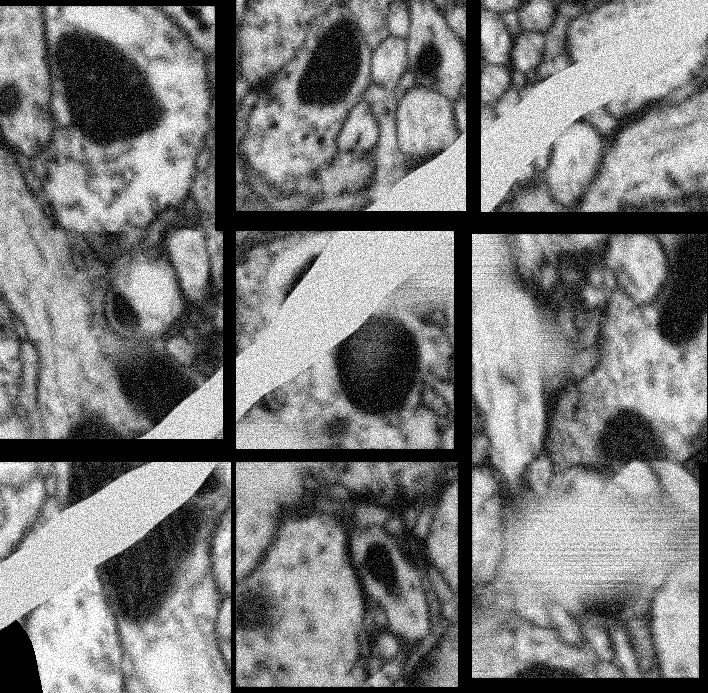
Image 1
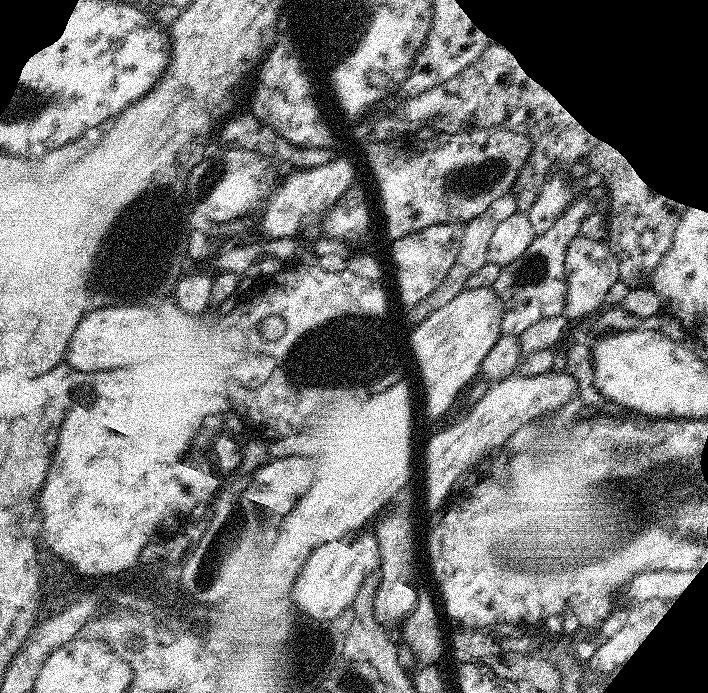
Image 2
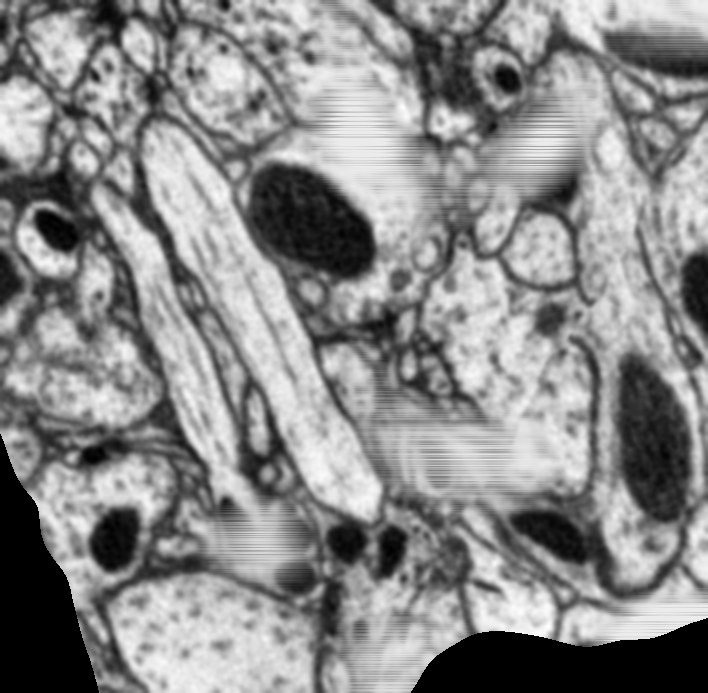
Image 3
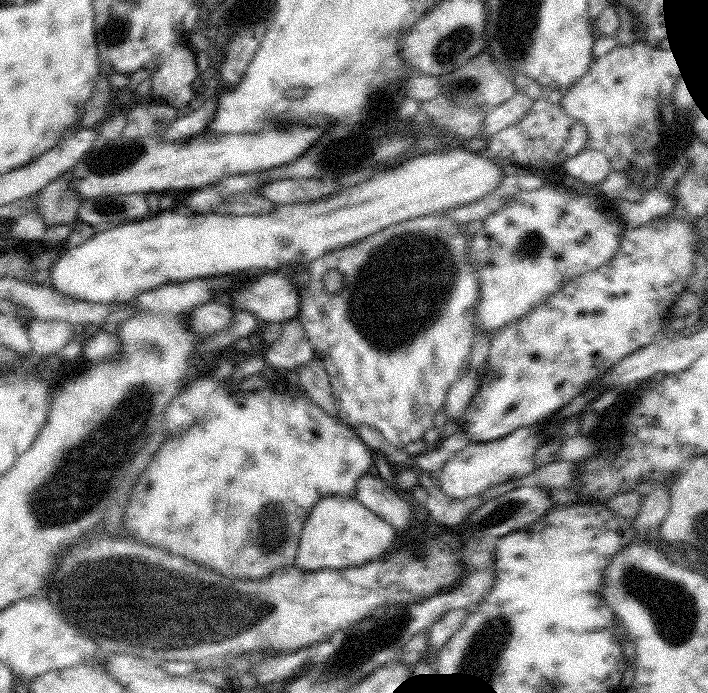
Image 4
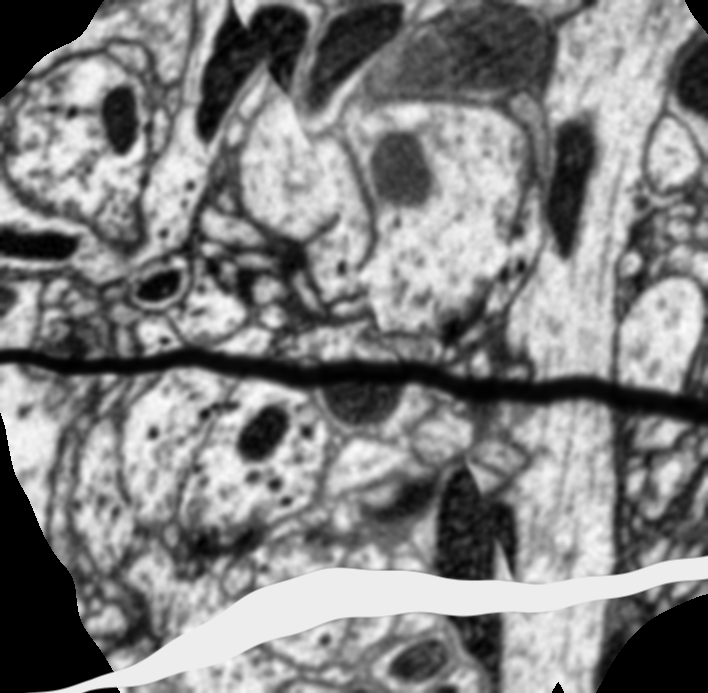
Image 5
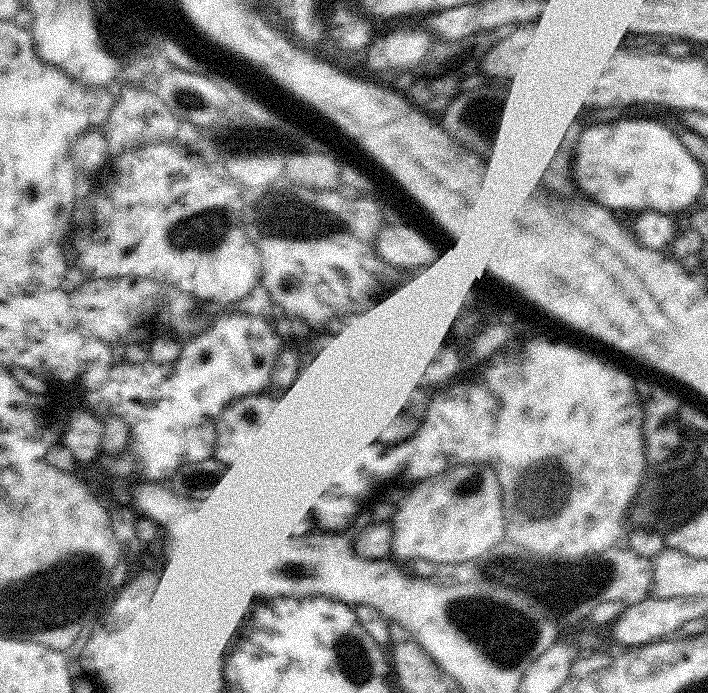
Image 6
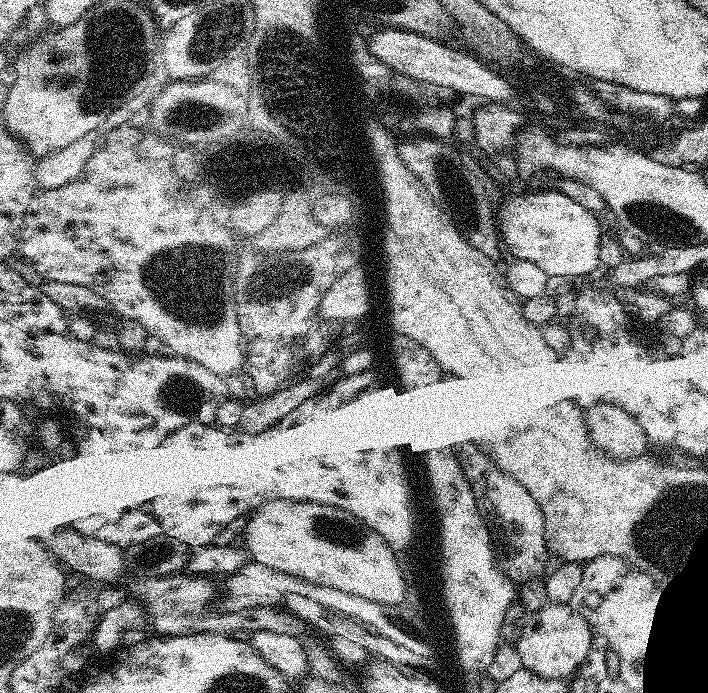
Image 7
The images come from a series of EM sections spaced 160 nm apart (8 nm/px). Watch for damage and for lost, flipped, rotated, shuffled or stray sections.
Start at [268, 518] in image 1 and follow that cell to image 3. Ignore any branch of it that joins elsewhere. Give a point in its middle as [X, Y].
[538, 247]

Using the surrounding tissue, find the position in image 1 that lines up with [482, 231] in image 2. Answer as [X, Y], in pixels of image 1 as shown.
[377, 81]

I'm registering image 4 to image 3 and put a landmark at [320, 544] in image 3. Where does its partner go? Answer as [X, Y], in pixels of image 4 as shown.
[87, 225]

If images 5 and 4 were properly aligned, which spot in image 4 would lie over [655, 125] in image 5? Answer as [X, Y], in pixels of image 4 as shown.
[0, 466]

